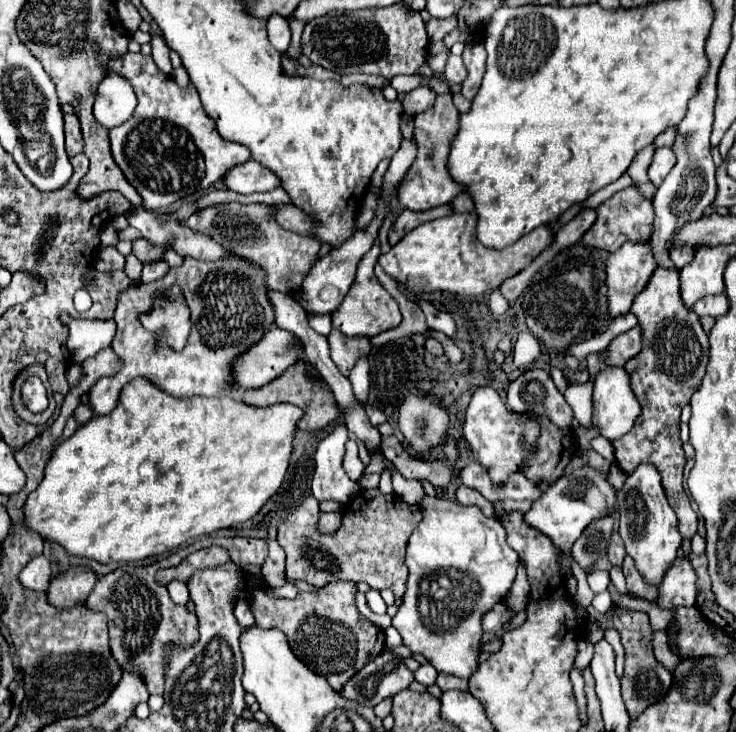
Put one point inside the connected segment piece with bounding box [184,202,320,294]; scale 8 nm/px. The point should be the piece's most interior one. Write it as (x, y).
(250, 230)

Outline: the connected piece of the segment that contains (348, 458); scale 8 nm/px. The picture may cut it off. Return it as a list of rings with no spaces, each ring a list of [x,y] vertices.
[[[348,440],[346,444],[346,454],[344,454],[344,470],[348,474],[350,480],[358,480],[362,476],[362,470],[364,470],[364,464],[360,462],[358,458],[358,448],[356,448],[356,442]]]

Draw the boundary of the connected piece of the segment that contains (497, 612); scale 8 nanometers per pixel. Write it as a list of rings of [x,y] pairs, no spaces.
[[[498,602],[494,608],[490,608],[484,618],[482,618],[482,628],[484,632],[496,632],[502,628],[502,624],[508,620],[508,612],[506,612],[506,604]]]

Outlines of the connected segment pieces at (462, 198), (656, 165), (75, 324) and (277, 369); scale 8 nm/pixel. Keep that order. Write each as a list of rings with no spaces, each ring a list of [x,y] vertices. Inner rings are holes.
[[[462,192],[452,200],[452,208],[454,212],[474,212],[474,200],[468,192]]]
[[[658,148],[654,152],[654,158],[652,158],[652,164],[648,168],[648,178],[654,186],[660,186],[664,176],[670,172],[670,168],[674,166],[674,154],[670,148]]]
[[[62,314],[60,320],[69,328],[66,347],[74,364],[82,364],[86,358],[110,348],[116,334],[114,320],[74,320],[68,314]]]
[[[274,328],[270,332],[264,334],[264,338],[260,342],[256,342],[246,354],[242,354],[238,358],[238,362],[234,364],[234,386],[236,388],[260,388],[268,382],[272,382],[276,376],[284,374],[286,368],[290,368],[292,364],[296,364],[300,360],[300,354],[304,352],[300,340],[296,340],[296,336],[292,336],[290,332],[284,332],[282,328]]]

